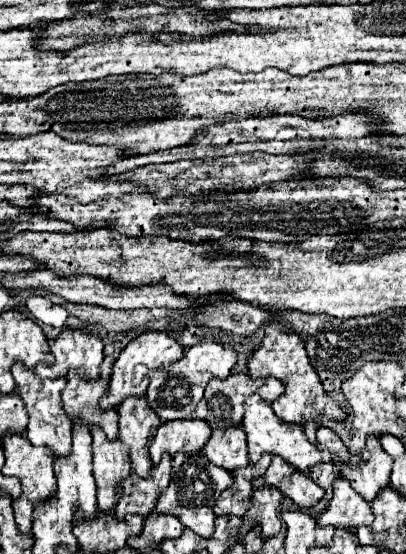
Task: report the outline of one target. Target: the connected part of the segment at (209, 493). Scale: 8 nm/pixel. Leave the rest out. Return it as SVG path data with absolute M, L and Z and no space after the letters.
M198 452L196 456L178 454L172 460L172 484L164 490L164 496L160 496L156 512L174 514L186 528L204 538L210 538L214 534L214 520L216 520L212 506L216 498L230 486L232 486L232 474L224 472L224 468L216 468L216 464L208 464L202 452Z

